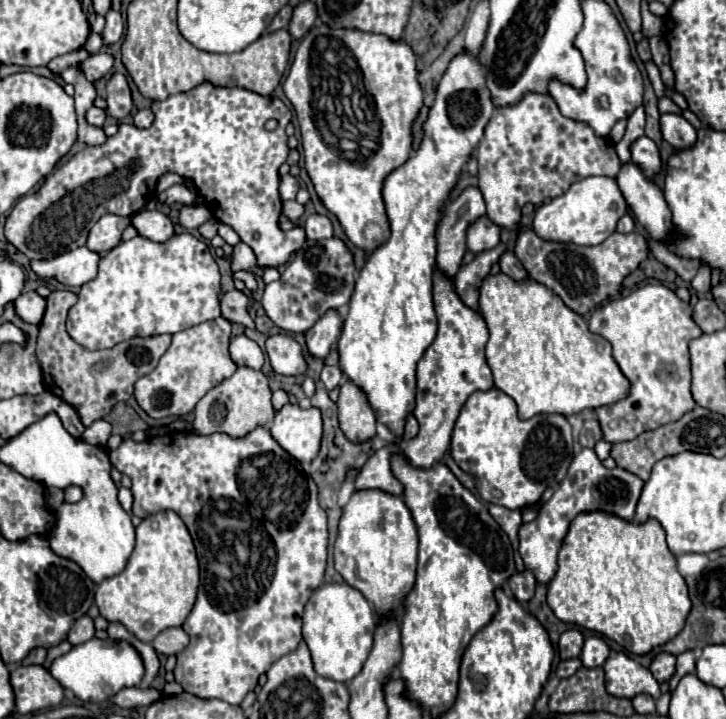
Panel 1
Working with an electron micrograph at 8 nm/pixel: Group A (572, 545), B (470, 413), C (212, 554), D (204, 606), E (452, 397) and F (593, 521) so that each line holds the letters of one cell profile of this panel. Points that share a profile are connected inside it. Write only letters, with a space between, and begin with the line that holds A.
A F
B
C D
E

